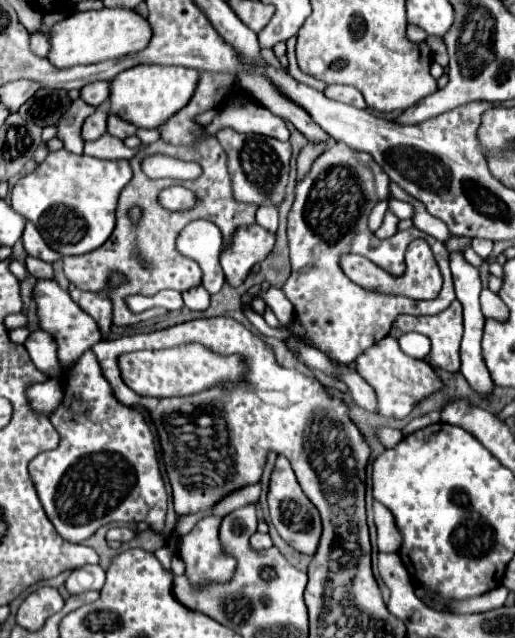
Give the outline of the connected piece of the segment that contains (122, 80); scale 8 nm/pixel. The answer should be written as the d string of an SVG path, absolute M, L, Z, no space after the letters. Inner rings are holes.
M143 64L121 72L111 82L109 108L115 116L123 116L131 120L137 128L159 128L173 114L187 106L191 96L195 94L199 82L199 72L183 66L159 66L159 64Z

